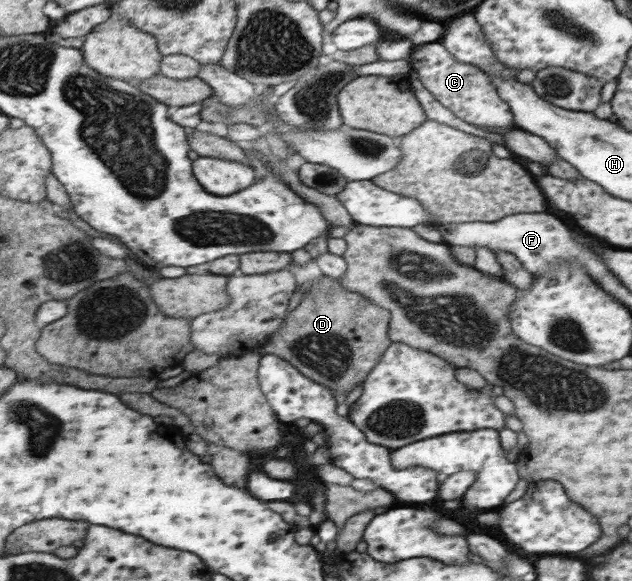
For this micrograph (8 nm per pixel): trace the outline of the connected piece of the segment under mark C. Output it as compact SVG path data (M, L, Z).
M434 41L413 47L408 63L418 75L421 85L454 116L476 127L502 129L516 127L510 107L496 93L494 83L482 70L467 62L457 60L448 49Z

